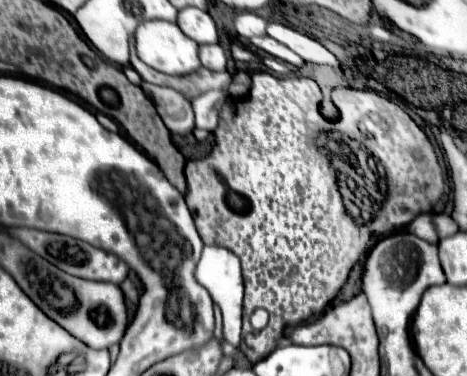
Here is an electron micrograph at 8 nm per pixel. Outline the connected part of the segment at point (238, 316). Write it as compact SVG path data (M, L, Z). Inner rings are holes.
M204 246L202 258L196 266L196 280L210 292L214 304L218 304L222 310L224 338L232 346L238 346L240 344L240 328L242 328L242 296L244 296L244 284L242 284L238 256L230 254L226 248L220 248L220 246Z

